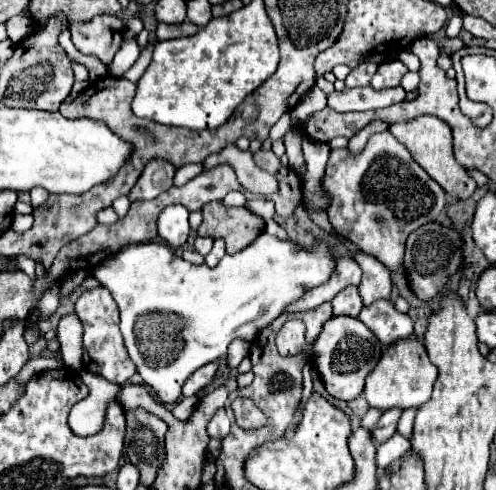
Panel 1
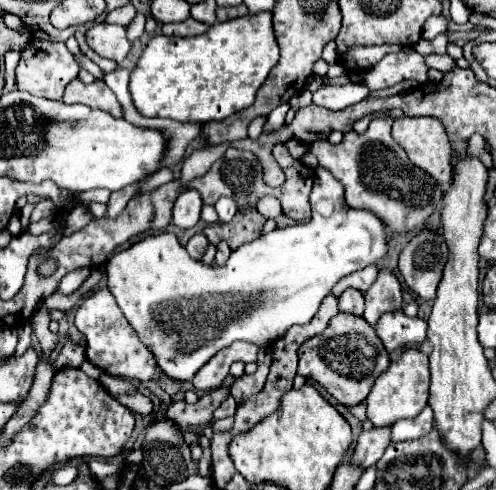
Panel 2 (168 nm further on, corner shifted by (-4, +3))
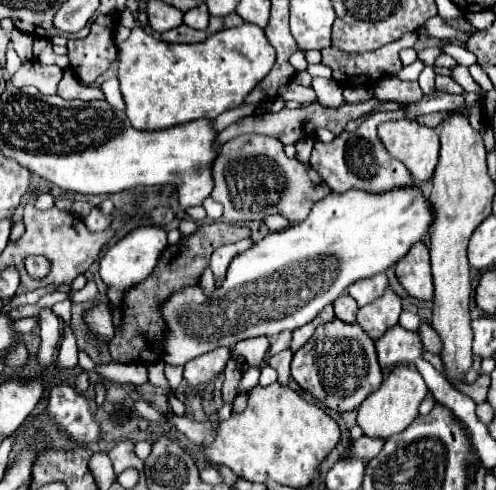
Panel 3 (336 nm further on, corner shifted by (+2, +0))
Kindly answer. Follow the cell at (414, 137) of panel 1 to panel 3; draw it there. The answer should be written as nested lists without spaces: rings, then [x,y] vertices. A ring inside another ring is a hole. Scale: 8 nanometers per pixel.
[[[386,121],[378,125],[378,137],[386,151],[402,161],[414,181],[430,181],[439,158],[440,141],[437,129],[416,121]]]

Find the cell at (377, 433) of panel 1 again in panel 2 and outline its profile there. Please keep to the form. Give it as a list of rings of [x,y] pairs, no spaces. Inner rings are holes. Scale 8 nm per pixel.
[[[382,426],[382,428],[372,428],[368,432],[362,432],[356,450],[352,454],[352,462],[360,464],[362,468],[376,464],[390,444],[390,430],[392,430],[390,426]]]

